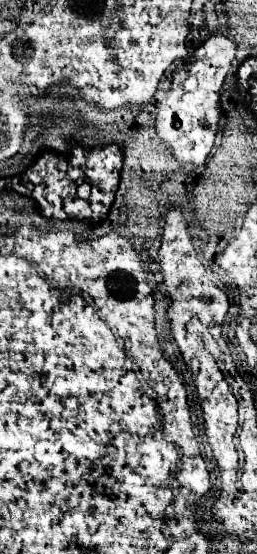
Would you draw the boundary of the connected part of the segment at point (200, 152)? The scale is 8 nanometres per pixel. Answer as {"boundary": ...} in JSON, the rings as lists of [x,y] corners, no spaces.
{"boundary":[[[221,31],[211,33],[195,51],[195,59],[173,75],[173,87],[161,99],[157,109],[155,129],[157,135],[167,141],[175,153],[175,159],[187,169],[205,165],[207,155],[215,143],[217,123],[219,123],[219,97],[231,63],[235,59],[235,43]]]}

